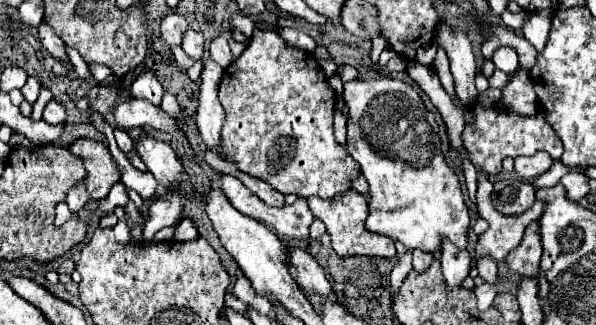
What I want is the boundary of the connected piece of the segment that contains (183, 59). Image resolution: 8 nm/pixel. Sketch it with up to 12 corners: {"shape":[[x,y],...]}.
{"shape":[[173,47],[173,57],[183,71],[193,65],[193,59],[181,49]]}

